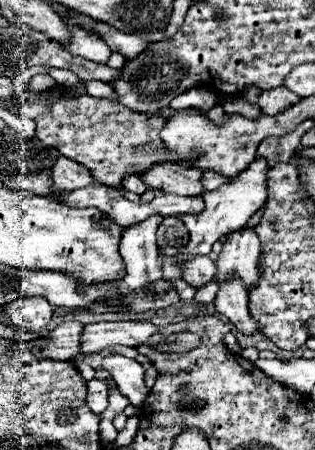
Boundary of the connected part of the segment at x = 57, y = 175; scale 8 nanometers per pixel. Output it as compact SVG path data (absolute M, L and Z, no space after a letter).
M65 156L57 158L57 162L53 164L51 178L53 178L53 184L59 192L83 188L83 186L93 182L93 176L91 176L91 172L85 170L85 166L77 164Z

